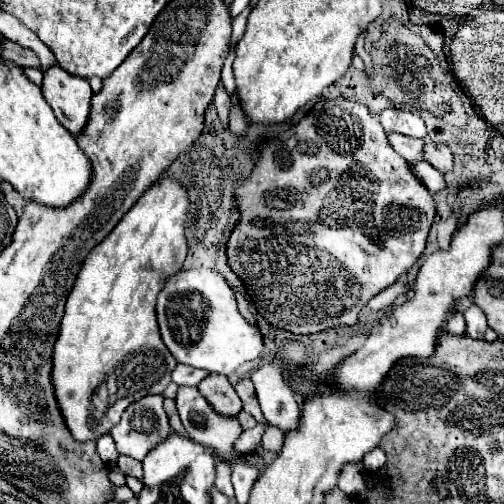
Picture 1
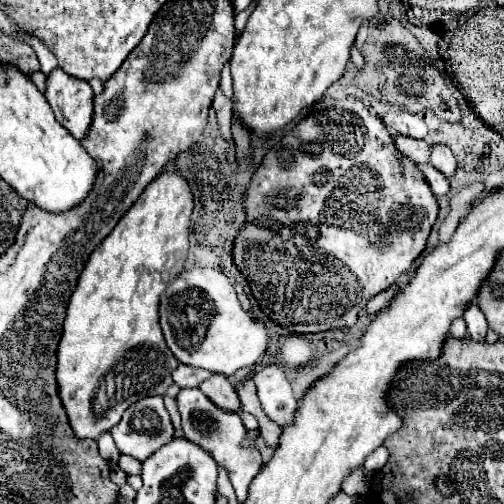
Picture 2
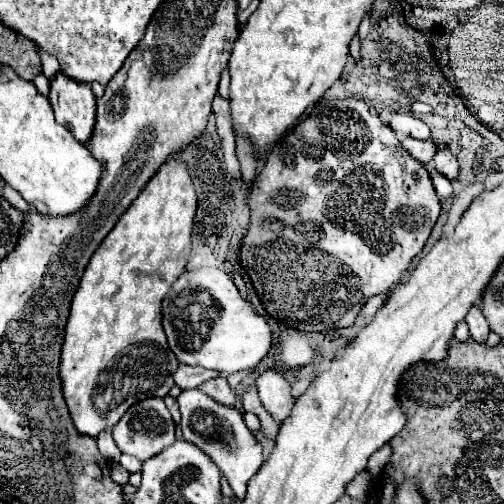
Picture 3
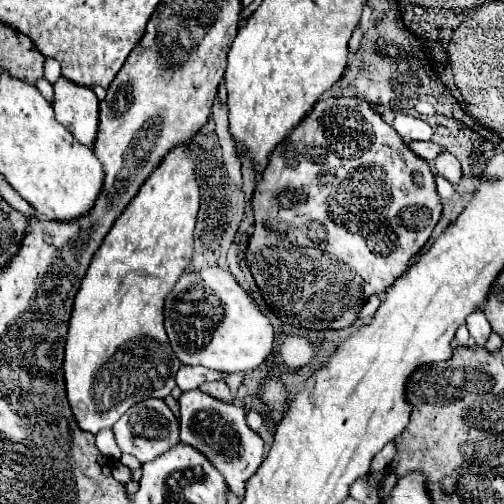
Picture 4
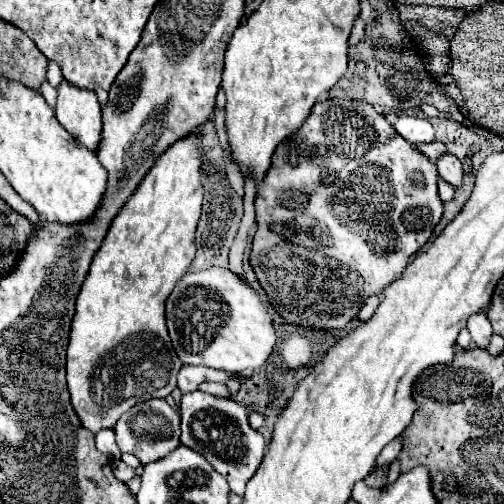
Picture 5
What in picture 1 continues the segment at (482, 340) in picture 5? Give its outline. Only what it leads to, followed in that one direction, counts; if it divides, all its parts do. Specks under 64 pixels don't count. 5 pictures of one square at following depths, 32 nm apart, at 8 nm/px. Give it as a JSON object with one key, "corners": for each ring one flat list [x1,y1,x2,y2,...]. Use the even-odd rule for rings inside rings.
{"corners":[[472,304,464,312,464,318,466,318,466,334,472,336,472,338,484,338,484,332,486,332,488,324,486,324,484,312,476,304]]}

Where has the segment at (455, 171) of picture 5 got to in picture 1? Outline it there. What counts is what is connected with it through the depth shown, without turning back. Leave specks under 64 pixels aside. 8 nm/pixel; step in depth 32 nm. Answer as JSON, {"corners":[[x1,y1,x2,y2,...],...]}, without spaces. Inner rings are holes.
{"corners":[[426,142,424,144,424,160,428,160,434,168,438,168,440,172,448,172,452,170,452,152,448,146,444,144,434,144,434,142]]}

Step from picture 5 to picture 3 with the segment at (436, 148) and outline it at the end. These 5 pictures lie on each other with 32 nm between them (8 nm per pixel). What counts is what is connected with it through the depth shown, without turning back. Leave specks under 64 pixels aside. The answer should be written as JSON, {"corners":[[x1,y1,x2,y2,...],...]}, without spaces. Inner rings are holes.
{"corners":[[400,138,402,148,412,154,412,158,420,160,422,164,430,164,432,156,436,152,436,144,428,142,428,140,414,140,414,138]]}

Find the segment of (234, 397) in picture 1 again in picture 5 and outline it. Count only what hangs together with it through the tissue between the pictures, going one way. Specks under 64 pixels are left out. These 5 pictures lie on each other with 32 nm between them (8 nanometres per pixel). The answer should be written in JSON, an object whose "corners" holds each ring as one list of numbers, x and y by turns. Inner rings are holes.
{"corners":[[204,382,204,384,200,386,200,390,202,390,202,392,208,392,208,394,212,394,212,396,230,398,230,392,228,392,226,384,218,384,218,382,212,382,212,384,208,384,208,382]]}

